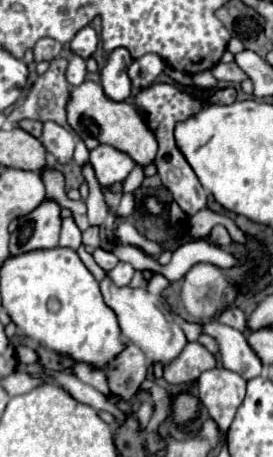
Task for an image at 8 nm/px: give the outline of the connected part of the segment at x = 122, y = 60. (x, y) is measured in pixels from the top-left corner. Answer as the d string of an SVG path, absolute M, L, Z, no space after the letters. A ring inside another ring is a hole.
M118 47L108 55L104 69L100 71L102 89L114 101L124 101L132 93L132 83L128 77L128 67L132 65L132 55L126 47Z

